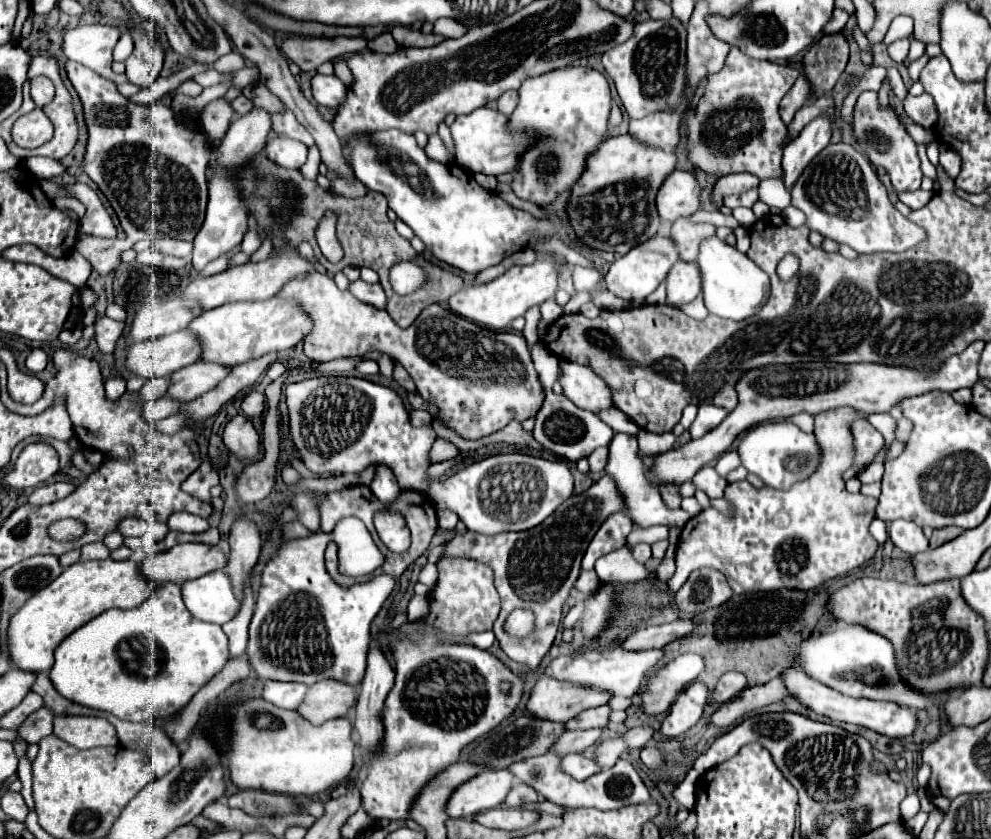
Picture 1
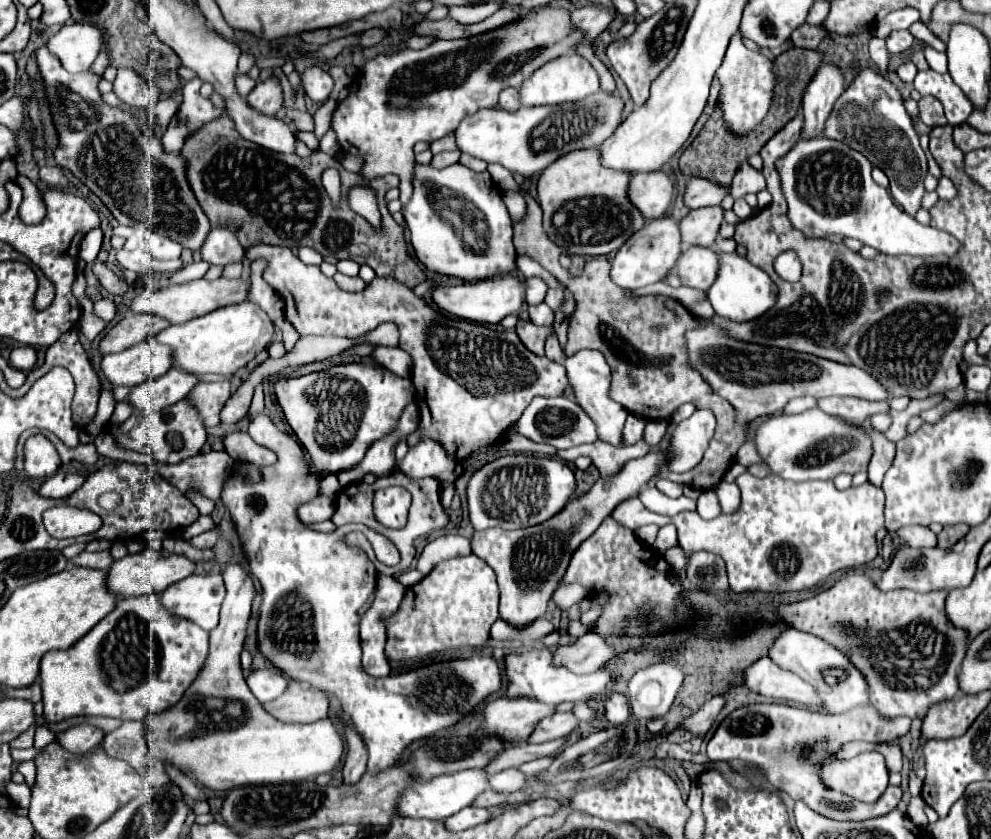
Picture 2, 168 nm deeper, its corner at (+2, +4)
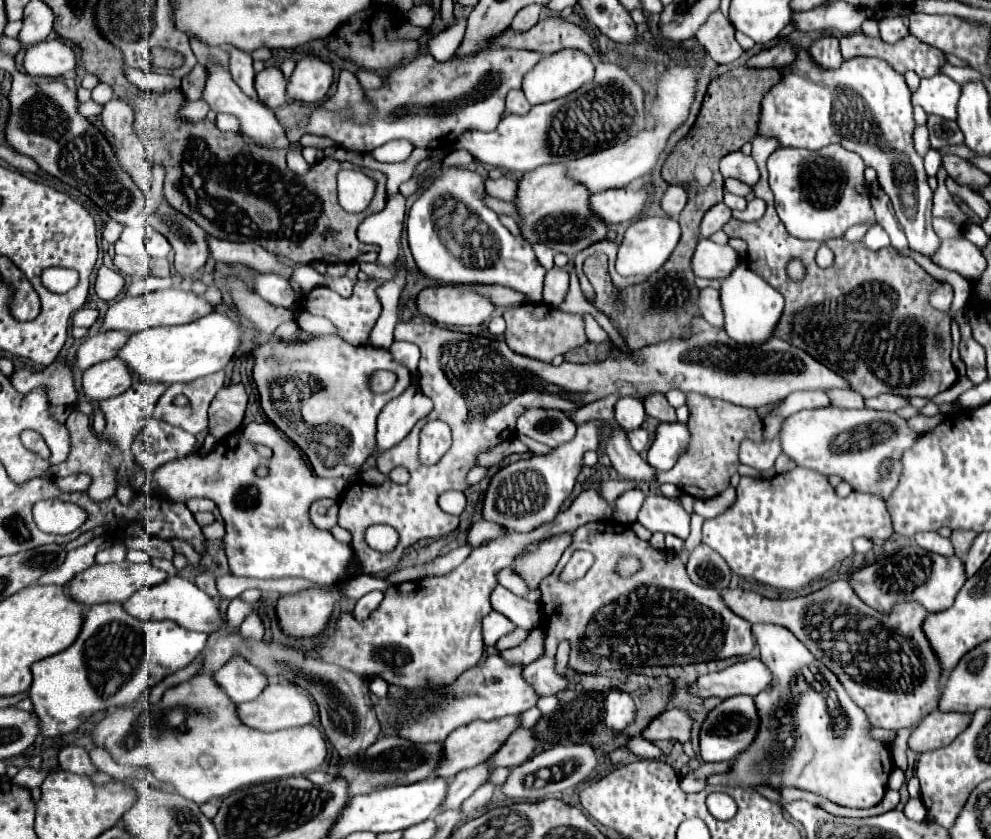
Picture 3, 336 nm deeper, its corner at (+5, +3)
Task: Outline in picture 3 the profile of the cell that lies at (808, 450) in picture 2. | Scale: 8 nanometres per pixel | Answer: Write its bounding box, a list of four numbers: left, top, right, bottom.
[780,406,918,498]

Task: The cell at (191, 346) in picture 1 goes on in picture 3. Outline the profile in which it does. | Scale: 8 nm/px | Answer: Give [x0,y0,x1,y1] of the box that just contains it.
[82,356,136,402]

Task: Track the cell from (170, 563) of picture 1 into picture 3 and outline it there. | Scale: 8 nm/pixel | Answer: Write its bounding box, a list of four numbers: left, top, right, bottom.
[68,560,168,606]

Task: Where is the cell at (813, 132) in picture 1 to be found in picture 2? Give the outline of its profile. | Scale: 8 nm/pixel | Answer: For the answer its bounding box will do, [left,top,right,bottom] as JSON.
[803,63,843,137]

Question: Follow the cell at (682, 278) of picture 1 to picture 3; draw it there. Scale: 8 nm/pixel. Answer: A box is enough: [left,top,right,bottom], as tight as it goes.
[692,240,738,280]

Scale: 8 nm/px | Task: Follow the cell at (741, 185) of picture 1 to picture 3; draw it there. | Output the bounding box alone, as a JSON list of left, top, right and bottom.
[662,184,688,218]

